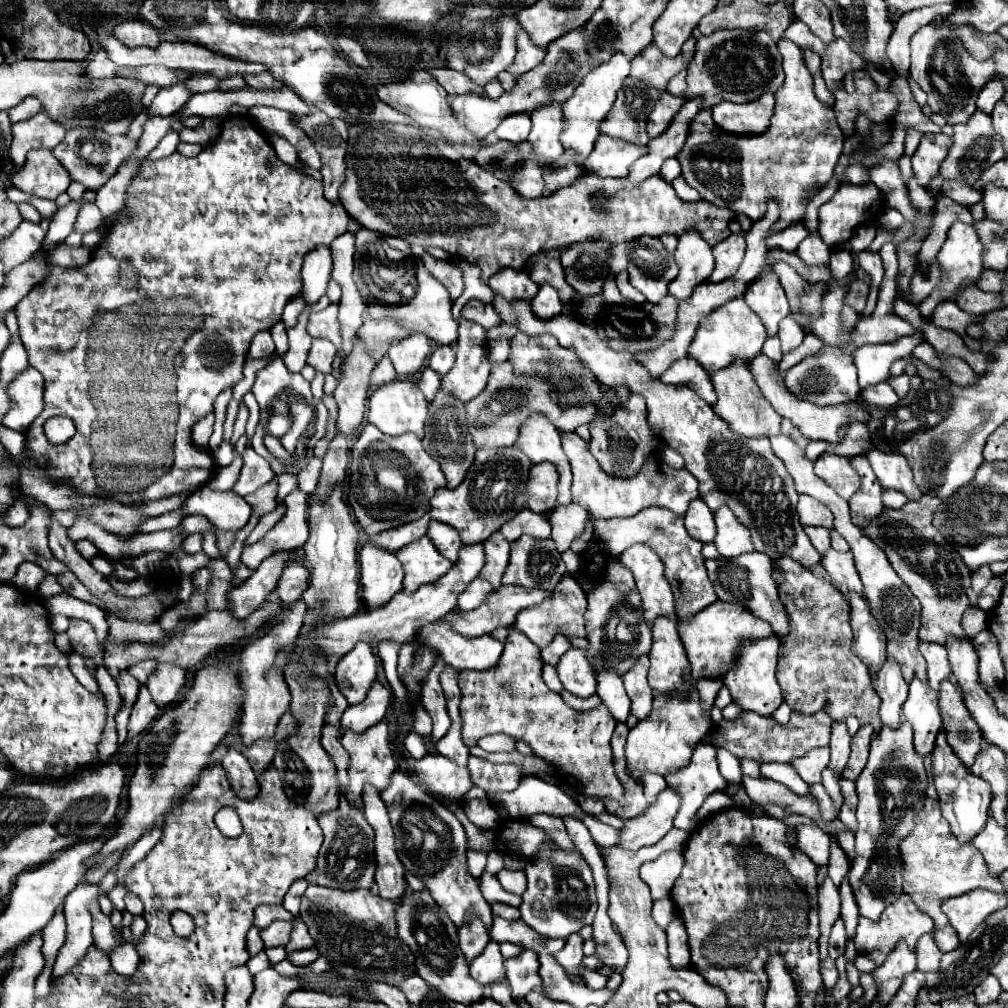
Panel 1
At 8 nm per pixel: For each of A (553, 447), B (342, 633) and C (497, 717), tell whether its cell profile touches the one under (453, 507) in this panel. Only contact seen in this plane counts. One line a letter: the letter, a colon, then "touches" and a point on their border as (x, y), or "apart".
A: touches (523, 453)
B: touches (472, 544)
C: apart

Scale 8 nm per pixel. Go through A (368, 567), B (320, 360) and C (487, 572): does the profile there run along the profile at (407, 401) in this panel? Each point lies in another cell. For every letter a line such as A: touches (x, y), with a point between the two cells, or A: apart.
A: apart
B: apart
C: apart

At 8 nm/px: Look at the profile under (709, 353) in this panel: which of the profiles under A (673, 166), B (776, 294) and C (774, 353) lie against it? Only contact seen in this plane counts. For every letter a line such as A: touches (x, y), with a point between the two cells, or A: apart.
A: apart
B: touches (756, 314)
C: touches (763, 343)

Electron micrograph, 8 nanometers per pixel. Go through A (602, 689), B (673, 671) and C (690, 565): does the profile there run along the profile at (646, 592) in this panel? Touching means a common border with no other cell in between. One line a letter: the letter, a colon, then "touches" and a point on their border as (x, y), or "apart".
A: apart
B: touches (663, 616)
C: touches (663, 570)

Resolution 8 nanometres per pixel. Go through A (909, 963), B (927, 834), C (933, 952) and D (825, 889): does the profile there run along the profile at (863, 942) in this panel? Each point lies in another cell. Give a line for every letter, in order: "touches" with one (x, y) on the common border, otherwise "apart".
A: touches (894, 946)
B: touches (919, 909)
C: touches (920, 936)
D: apart

